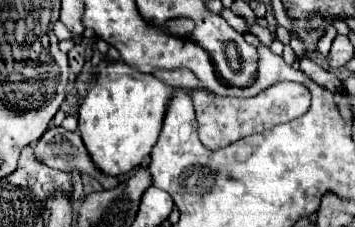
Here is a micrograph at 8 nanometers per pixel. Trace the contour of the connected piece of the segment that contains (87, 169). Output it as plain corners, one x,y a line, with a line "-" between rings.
61,126
49,128
35,144
35,156
37,156
37,160
41,160
43,164
47,164
55,170
63,170
69,174
73,174
73,172
87,174
87,176
99,180
99,184
103,188
113,188
119,184
119,178
103,174
93,164
79,132
69,132

